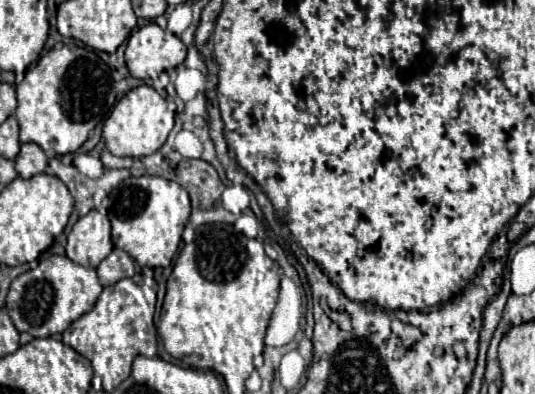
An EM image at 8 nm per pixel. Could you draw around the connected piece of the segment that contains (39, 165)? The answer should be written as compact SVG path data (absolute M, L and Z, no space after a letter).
M22 144L20 154L16 156L16 172L22 178L42 174L48 166L48 158L38 144Z

